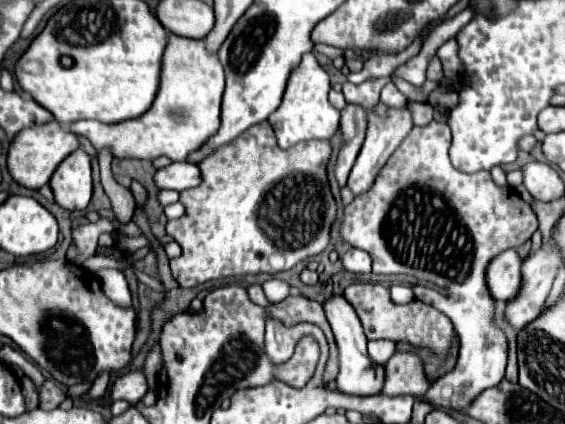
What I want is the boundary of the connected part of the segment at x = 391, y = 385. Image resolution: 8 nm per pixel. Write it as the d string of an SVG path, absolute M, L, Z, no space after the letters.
M396 352L386 364L384 394L422 396L430 388L424 374L424 362L414 352Z

